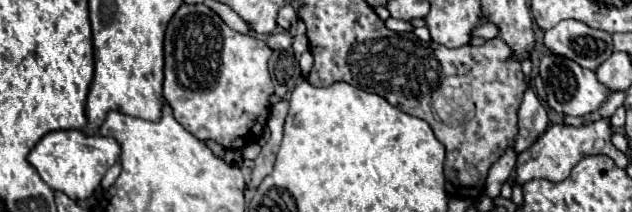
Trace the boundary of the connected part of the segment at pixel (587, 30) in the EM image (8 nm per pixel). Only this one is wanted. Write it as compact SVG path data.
M559 21L545 31L543 43L549 53L567 57L585 69L595 69L613 53L611 35L581 21Z

